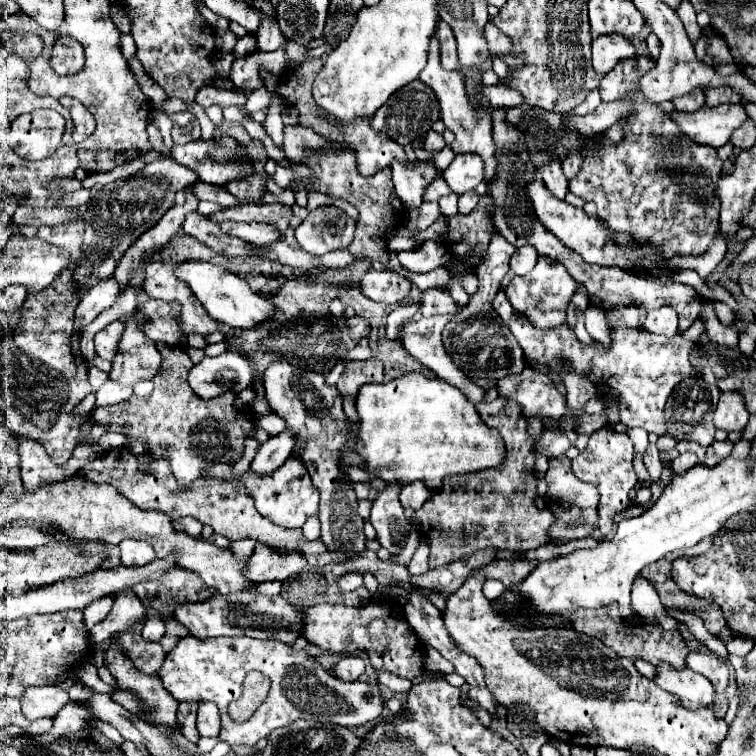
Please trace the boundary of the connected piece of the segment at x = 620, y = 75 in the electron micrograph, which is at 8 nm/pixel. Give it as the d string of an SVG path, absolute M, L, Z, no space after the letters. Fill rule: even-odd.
M616 65L600 83L600 97L602 103L616 101L616 99L632 99L634 109L626 117L624 139L614 145L606 145L600 149L586 149L584 163L574 179L570 179L570 191L584 199L592 201L598 207L598 217L608 223L612 231L626 231L632 237L656 241L662 245L662 253L668 255L702 255L706 253L710 241L716 237L720 225L720 197L718 197L718 179L722 173L722 161L714 147L698 145L690 141L678 125L672 121L668 113L664 113L658 105L648 103L646 97L638 95L638 81L646 71L638 71L634 65ZM684 153L684 163L676 163L670 155Z

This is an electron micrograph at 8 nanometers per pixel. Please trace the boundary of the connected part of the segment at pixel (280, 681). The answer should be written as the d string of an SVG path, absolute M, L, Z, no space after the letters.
M194 635L182 637L176 647L166 655L164 665L160 667L158 677L164 683L164 689L176 701L214 701L222 715L220 739L232 747L244 745L254 747L260 739L258 729L246 729L240 723L232 721L228 715L228 705L234 699L232 693L240 693L242 681L248 671L262 671L270 677L270 731L276 729L276 711L272 707L284 707L284 725L294 723L296 719L314 719L320 723L334 723L344 727L360 727L376 721L384 711L384 699L378 685L352 681L344 683L332 677L312 655L306 651L296 651L282 641L260 641L250 637L216 637L200 641Z

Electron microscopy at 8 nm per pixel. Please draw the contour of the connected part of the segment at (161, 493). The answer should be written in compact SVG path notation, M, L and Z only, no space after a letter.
M146 453L138 455L138 469L134 473L134 479L130 483L124 483L124 479L120 477L116 485L116 489L128 497L136 507L150 511L164 511L166 515L170 515L172 519L178 517L196 517L200 523L210 525L214 529L214 533L226 537L228 541L238 541L238 539L256 539L258 543L266 543L266 545L276 545L278 549L300 549L306 559L308 565L328 565L328 563L340 563L346 561L350 555L348 553L340 553L340 551L330 551L320 539L316 541L308 541L302 535L302 529L282 529L278 525L274 525L272 521L268 521L266 517L262 517L256 507L254 507L254 497L246 491L246 487L240 481L220 481L220 479L206 479L206 485L194 487L194 489L182 489L174 477L172 471L168 469L168 461L152 461Z

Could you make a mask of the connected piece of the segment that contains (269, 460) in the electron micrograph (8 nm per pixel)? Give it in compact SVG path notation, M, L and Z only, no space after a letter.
M284 431L276 437L270 437L264 445L258 447L254 461L250 463L252 473L262 475L262 477L274 473L292 455L294 441L296 439L292 437L292 433L284 433Z

